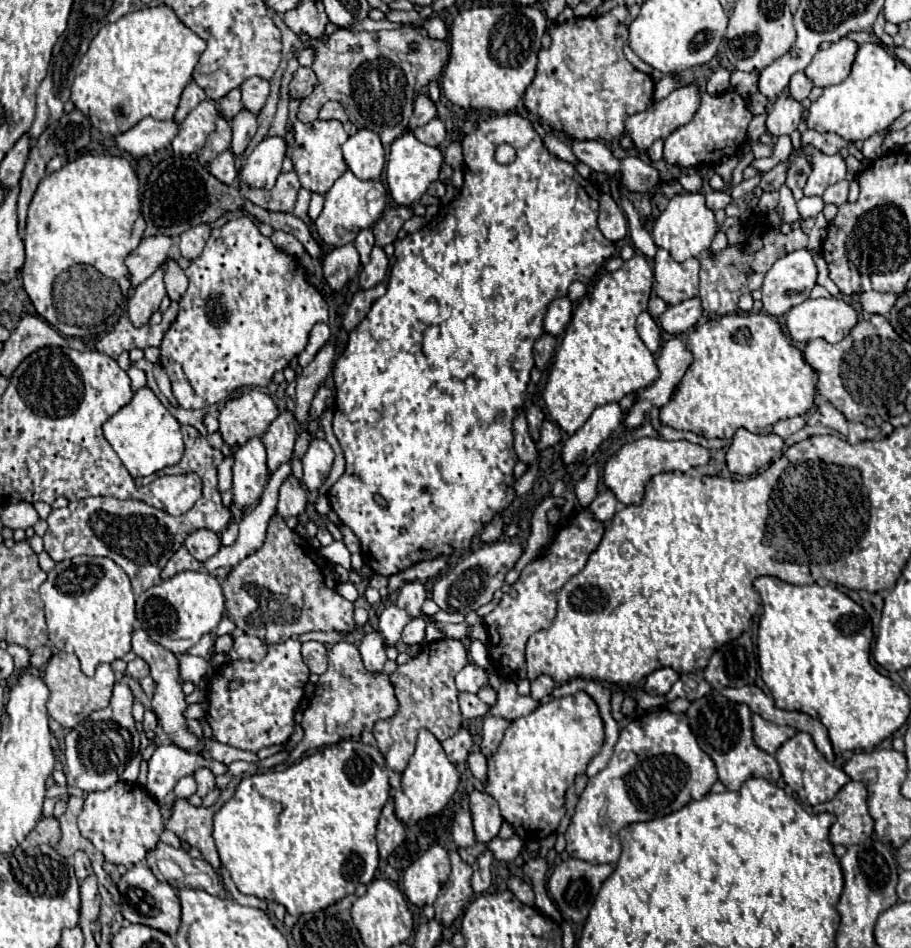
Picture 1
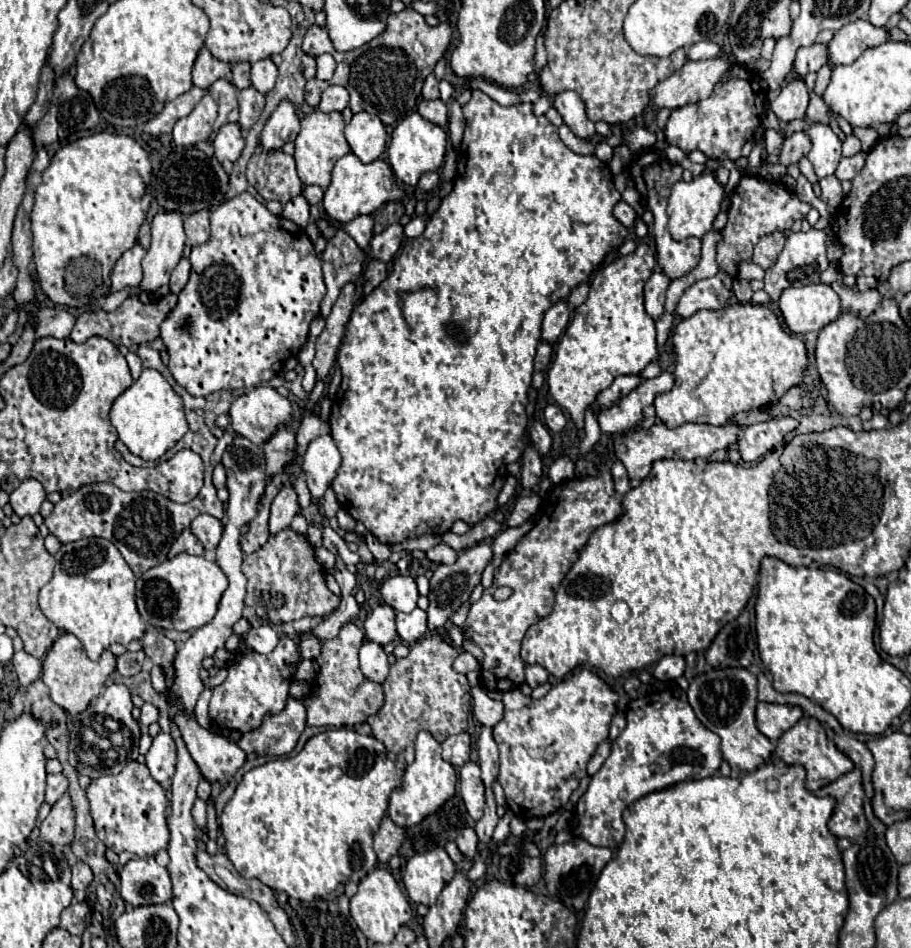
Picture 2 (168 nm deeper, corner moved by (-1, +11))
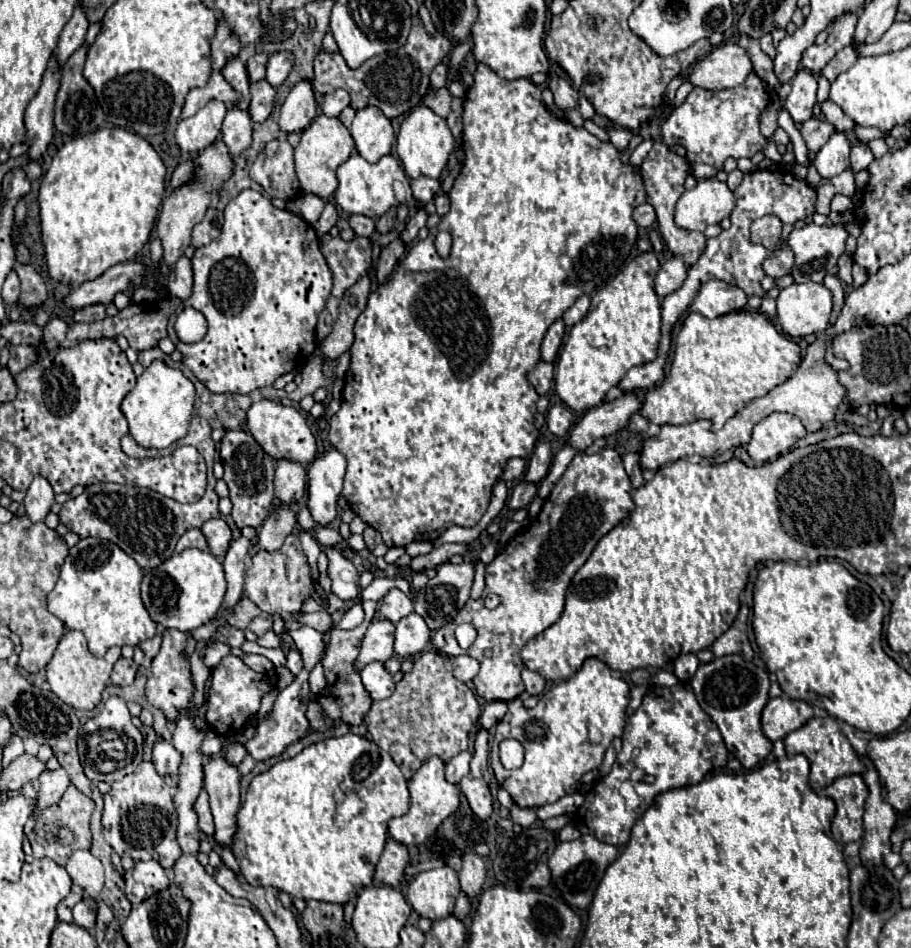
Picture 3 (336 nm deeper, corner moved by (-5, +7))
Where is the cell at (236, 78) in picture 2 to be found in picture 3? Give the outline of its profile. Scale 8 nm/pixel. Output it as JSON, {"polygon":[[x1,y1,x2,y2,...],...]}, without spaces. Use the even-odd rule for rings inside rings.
{"polygon":[[255,53,253,57,247,59,247,75,249,75,249,81,255,83,255,81,261,81,265,77,265,65,267,65,267,55,265,53]]}

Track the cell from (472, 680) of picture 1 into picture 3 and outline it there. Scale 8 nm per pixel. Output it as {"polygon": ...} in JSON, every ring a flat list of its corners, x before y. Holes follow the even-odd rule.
{"polygon":[[459,655,453,659,453,675,459,681,471,681,479,673,479,663,469,655]]}

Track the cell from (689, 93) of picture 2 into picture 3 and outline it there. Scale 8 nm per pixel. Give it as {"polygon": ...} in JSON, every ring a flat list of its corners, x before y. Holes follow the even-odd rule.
{"polygon":[[723,43,715,47,705,59,695,63,695,67,689,71,689,81,693,87,721,91,737,87,751,71,753,65,747,51,735,43]]}

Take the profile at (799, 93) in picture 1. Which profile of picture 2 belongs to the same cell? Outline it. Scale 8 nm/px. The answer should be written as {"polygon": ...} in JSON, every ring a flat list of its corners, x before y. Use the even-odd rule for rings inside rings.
{"polygon":[[813,43,809,47,801,47,795,57,795,71,799,77,805,77,811,71,819,71,827,63,827,45]]}

